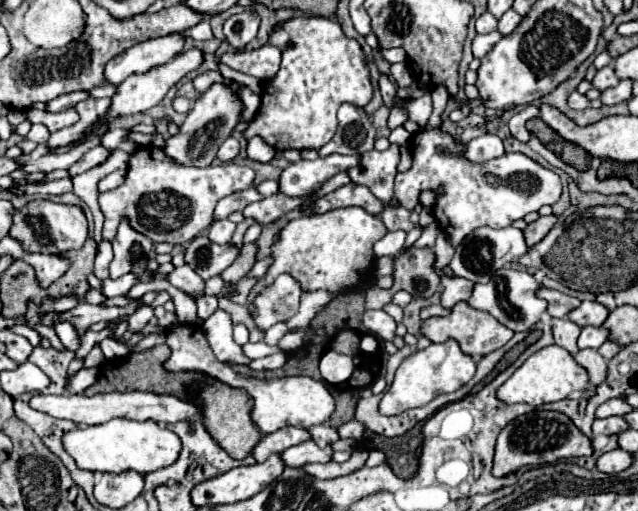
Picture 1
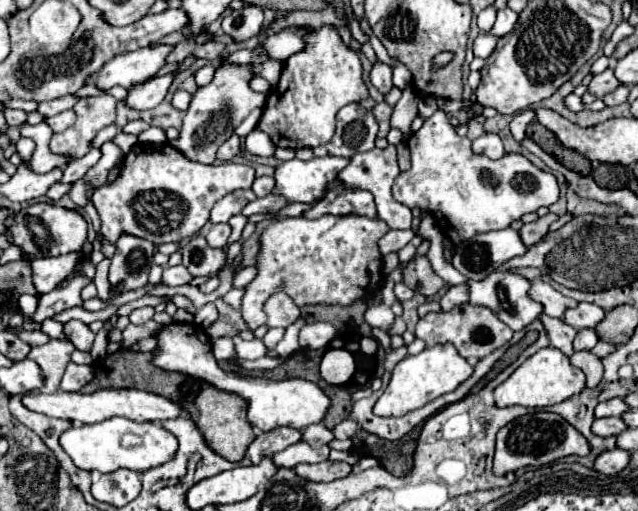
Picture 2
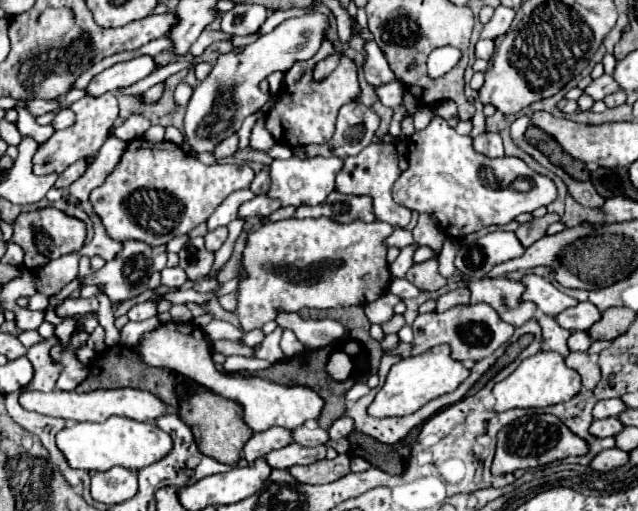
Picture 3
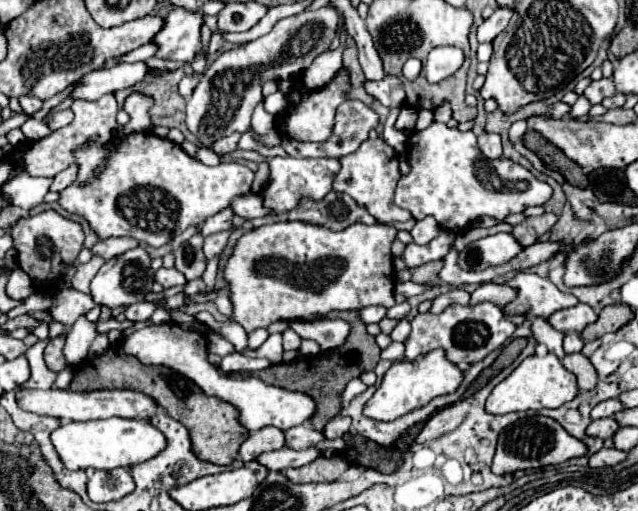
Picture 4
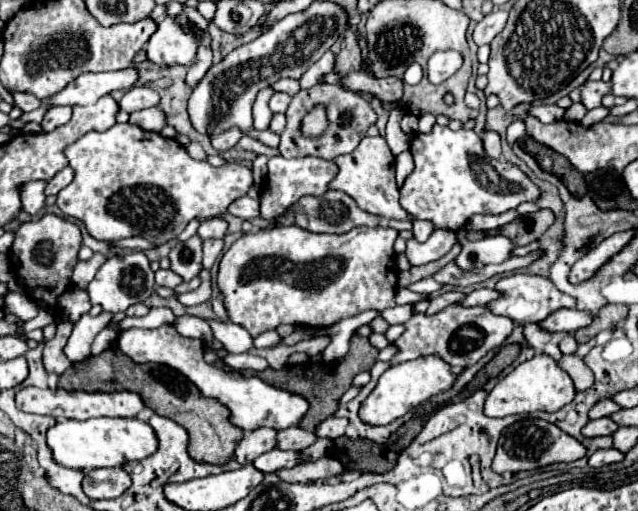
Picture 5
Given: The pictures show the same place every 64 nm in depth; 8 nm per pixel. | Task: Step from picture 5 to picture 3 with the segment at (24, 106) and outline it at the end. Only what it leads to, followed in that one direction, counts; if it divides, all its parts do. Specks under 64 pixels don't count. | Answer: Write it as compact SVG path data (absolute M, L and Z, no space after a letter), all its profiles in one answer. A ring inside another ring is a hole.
M30 100L28 102L28 112L32 114L32 116L42 116L42 114L46 114L46 112L60 112L62 110L62 104L58 102L58 100Z

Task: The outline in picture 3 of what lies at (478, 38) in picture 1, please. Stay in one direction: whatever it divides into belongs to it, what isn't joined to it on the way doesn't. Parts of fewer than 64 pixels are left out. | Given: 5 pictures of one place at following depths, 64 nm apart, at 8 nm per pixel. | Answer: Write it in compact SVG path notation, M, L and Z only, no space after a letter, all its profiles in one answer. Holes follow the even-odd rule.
M478 40L476 42L476 56L488 60L494 52L494 40Z

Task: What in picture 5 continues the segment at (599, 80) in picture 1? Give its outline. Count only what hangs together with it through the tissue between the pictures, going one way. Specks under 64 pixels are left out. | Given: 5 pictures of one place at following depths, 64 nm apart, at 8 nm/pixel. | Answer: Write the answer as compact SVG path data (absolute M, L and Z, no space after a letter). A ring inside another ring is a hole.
M586 80L584 88L582 88L582 102L584 102L584 106L586 106L588 110L592 110L592 108L600 106L602 98L604 98L606 94L610 94L610 92L612 92L612 84L610 84L610 82L604 82L604 80L600 80L600 82Z

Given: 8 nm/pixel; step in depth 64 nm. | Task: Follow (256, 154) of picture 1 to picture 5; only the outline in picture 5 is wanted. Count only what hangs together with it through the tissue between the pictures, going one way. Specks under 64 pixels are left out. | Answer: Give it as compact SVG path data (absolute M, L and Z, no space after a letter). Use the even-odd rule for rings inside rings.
M270 88L260 90L256 102L254 102L254 128L256 130L268 130L270 120L272 120L272 112L268 108L268 100L274 92Z

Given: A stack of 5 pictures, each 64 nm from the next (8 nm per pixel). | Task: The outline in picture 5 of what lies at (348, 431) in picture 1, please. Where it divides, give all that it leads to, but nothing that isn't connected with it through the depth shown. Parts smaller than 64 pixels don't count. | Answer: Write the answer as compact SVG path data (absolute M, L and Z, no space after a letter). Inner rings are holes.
M330 416L330 418L326 418L326 420L316 428L316 436L318 436L318 438L332 438L332 440L336 440L336 438L344 436L346 426L348 426L348 420L346 420L346 418Z

